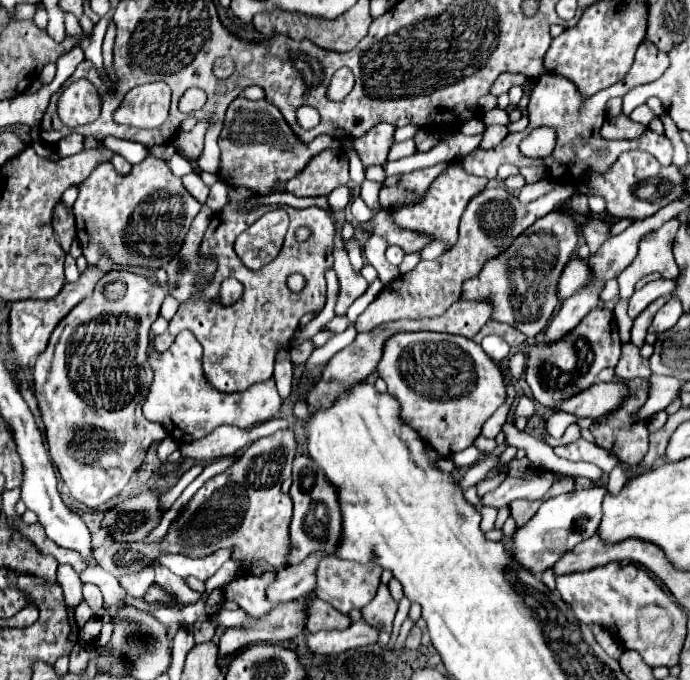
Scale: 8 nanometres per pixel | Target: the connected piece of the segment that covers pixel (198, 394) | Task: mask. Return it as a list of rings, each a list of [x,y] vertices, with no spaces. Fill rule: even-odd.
[[[182,330],[166,352],[152,352],[148,362],[154,370],[154,382],[142,412],[148,420],[160,422],[168,430],[168,436],[178,444],[204,438],[222,424],[232,424],[244,430],[252,428],[274,418],[280,410],[282,398],[278,396],[276,382],[272,378],[236,394],[220,394],[218,390],[212,390],[212,386],[204,382],[202,374],[202,346],[190,330]]]

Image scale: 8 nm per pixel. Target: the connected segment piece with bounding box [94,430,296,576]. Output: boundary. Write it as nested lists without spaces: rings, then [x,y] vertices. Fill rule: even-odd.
[[[292,430],[256,440],[232,468],[210,478],[204,488],[192,496],[184,512],[170,524],[162,542],[118,544],[104,540],[100,546],[94,546],[96,562],[112,576],[126,576],[156,566],[160,554],[204,558],[226,548],[232,550],[232,560],[266,560],[270,566],[280,568],[284,564],[284,554],[288,552],[288,522],[292,520],[292,498],[282,492],[282,482],[290,474],[294,452],[296,442]]]

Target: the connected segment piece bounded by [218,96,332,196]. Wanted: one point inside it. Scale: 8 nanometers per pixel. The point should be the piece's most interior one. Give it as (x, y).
(257, 147)

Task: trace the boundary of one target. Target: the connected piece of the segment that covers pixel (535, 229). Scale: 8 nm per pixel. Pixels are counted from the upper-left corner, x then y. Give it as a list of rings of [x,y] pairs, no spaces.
[[[550,212],[544,218],[536,220],[528,230],[524,230],[506,252],[496,258],[486,260],[480,274],[462,284],[462,300],[490,300],[492,302],[492,320],[504,322],[526,334],[528,338],[538,336],[556,304],[558,304],[558,280],[564,266],[576,252],[578,244],[576,222],[568,222],[564,214]]]

